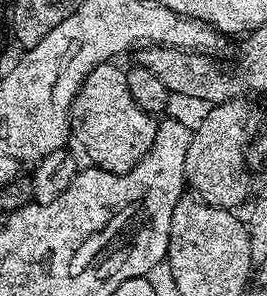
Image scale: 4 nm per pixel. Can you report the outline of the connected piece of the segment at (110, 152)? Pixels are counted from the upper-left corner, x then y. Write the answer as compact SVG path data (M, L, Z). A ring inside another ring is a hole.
M115 63L99 65L81 83L71 104L71 131L73 141L87 152L92 166L106 173L121 174L133 171L153 147L156 118L141 111L129 95L126 72Z

